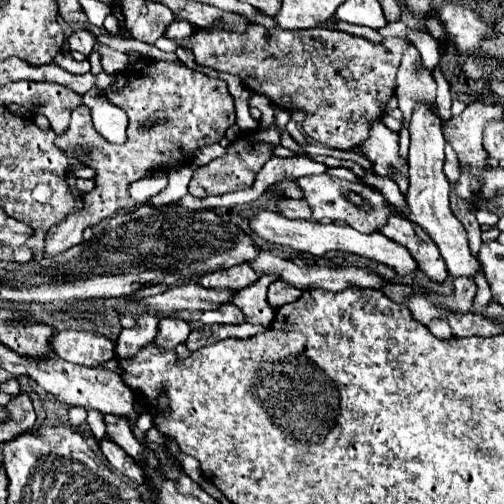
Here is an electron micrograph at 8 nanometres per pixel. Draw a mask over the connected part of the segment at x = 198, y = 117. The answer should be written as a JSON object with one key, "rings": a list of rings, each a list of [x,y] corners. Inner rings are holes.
{"rings":[[[140,59],[130,63],[124,71],[116,73],[116,81],[104,89],[104,95],[110,103],[124,109],[128,115],[126,141],[122,145],[114,145],[102,139],[102,135],[92,125],[90,109],[86,105],[80,105],[72,111],[68,129],[56,137],[54,145],[62,151],[70,151],[72,157],[96,171],[94,189],[82,193],[84,209],[70,213],[58,225],[46,231],[46,255],[62,253],[78,245],[86,227],[94,227],[120,209],[132,209],[136,203],[128,195],[128,187],[134,181],[152,179],[158,171],[168,167],[170,159],[176,159],[180,165],[190,163],[198,149],[220,143],[220,139],[226,135],[226,129],[236,123],[234,101],[228,93],[226,81],[192,71],[186,65],[174,61]],[[152,63],[160,65],[152,71]],[[78,147],[86,153],[80,153]]]}

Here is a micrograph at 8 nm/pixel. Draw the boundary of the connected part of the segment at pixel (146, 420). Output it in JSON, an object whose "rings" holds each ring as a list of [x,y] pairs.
{"rings":[[[146,411],[146,413],[140,413],[138,415],[138,421],[132,425],[134,429],[132,429],[132,433],[134,433],[134,437],[140,441],[140,443],[146,443],[146,431],[152,427],[152,413],[150,411]]]}

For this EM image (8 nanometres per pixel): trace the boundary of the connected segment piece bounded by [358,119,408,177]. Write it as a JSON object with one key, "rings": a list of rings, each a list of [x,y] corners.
{"rings":[[[382,119],[370,121],[370,135],[362,145],[358,145],[358,151],[372,161],[378,175],[390,177],[390,167],[396,167],[404,177],[408,177],[406,161],[398,157],[398,137],[400,135],[390,131]]]}

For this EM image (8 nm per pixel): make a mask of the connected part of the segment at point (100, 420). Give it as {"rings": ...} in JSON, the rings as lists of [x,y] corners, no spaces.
{"rings":[[[88,411],[88,419],[86,419],[88,427],[94,433],[94,439],[100,441],[106,435],[106,425],[104,425],[104,415],[100,411]]]}

